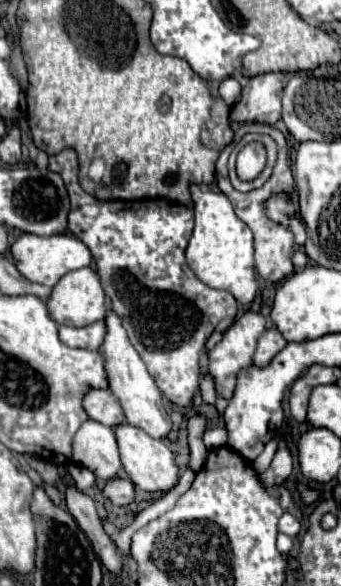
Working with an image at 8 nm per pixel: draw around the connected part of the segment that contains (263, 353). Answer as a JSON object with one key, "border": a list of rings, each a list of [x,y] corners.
{"border":[[[272,327],[272,329],[264,329],[264,333],[258,337],[258,347],[254,353],[254,363],[258,367],[264,367],[272,361],[272,357],[282,351],[286,347],[286,339],[282,337],[282,333]]]}

